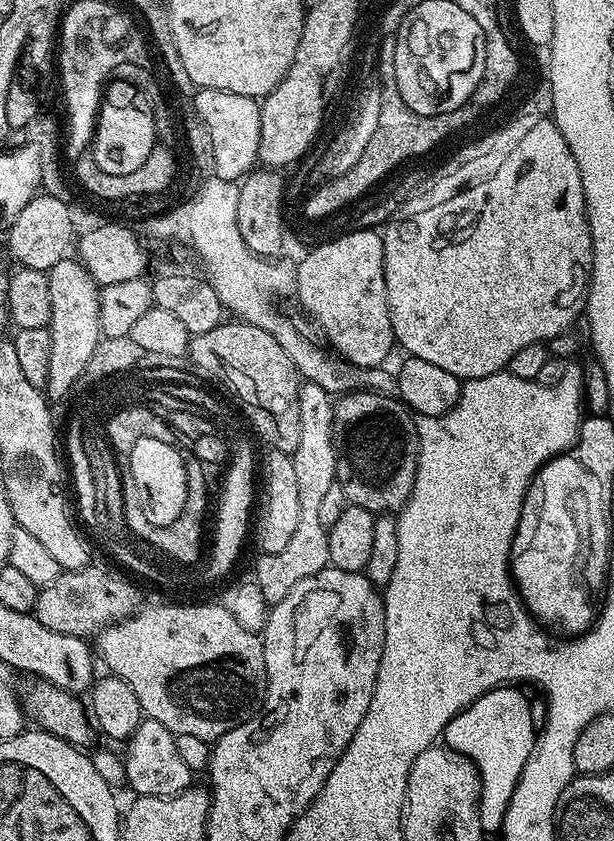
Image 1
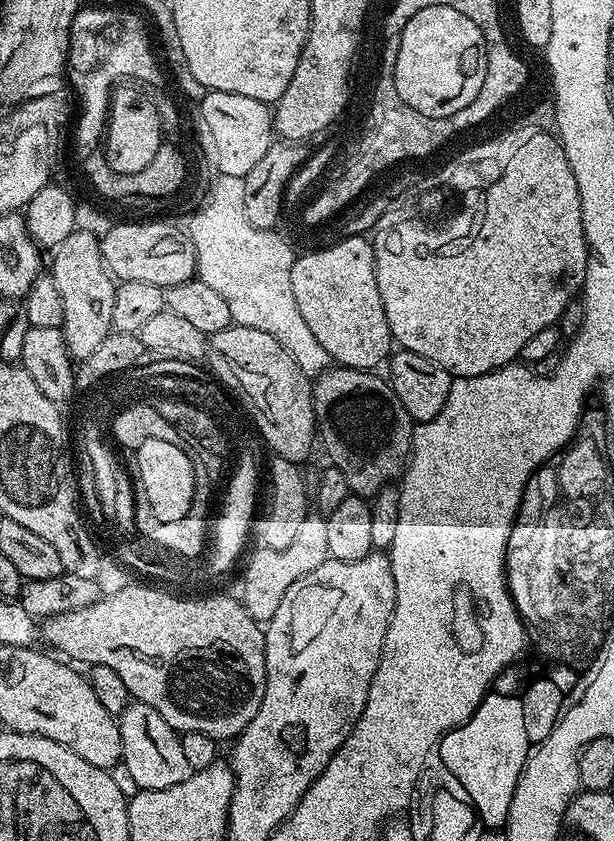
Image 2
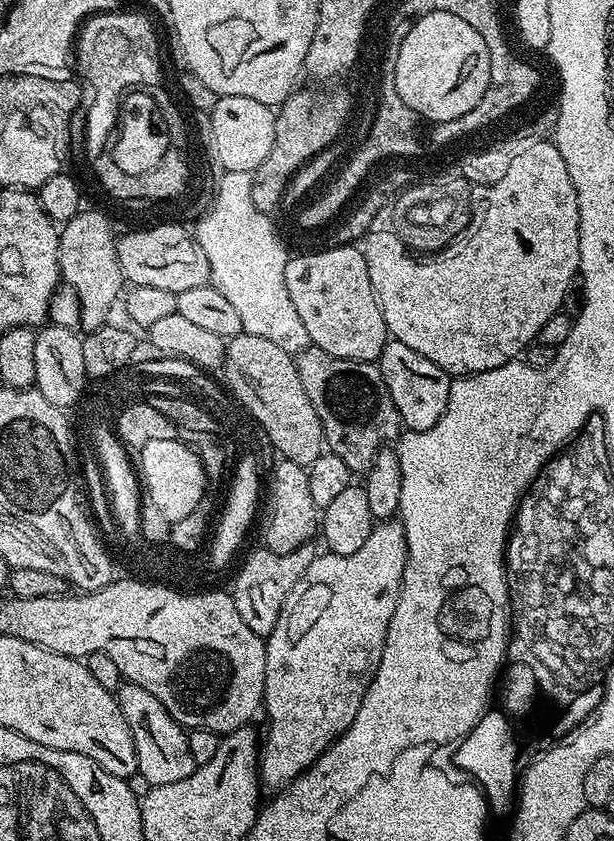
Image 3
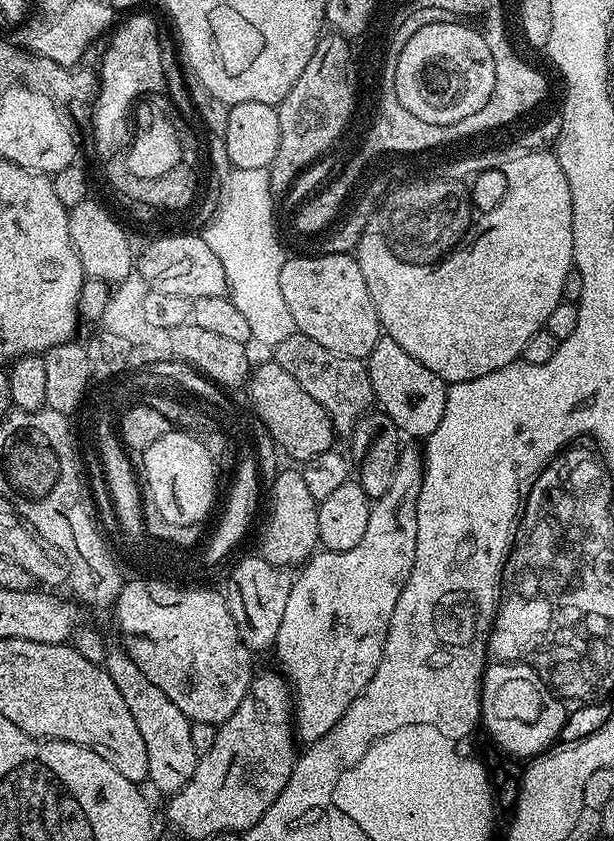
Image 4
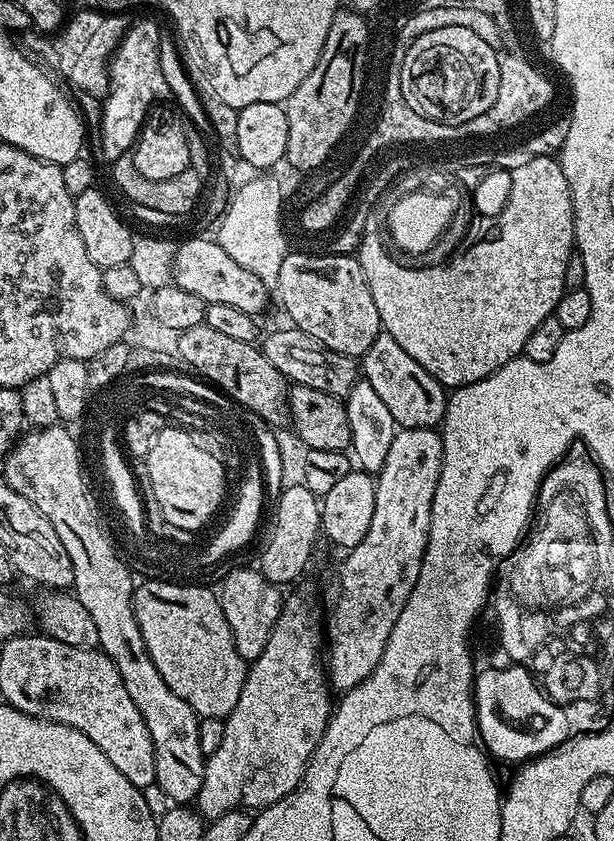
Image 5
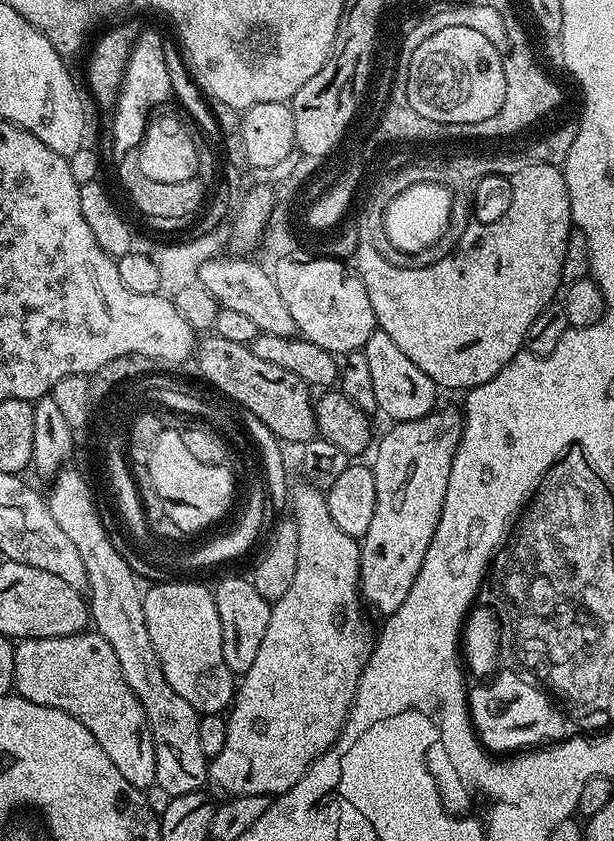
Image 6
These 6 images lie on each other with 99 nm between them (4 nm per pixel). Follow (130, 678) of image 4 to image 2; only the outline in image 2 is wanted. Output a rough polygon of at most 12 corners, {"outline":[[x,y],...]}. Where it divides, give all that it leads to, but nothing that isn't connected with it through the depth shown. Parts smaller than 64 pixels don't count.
{"outline":[[154,706],[120,713],[122,762],[140,789],[190,778],[181,733]]}

